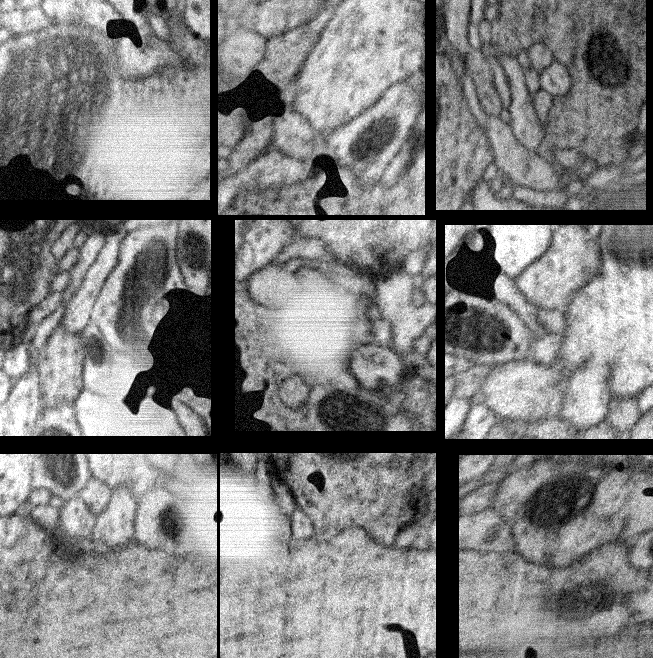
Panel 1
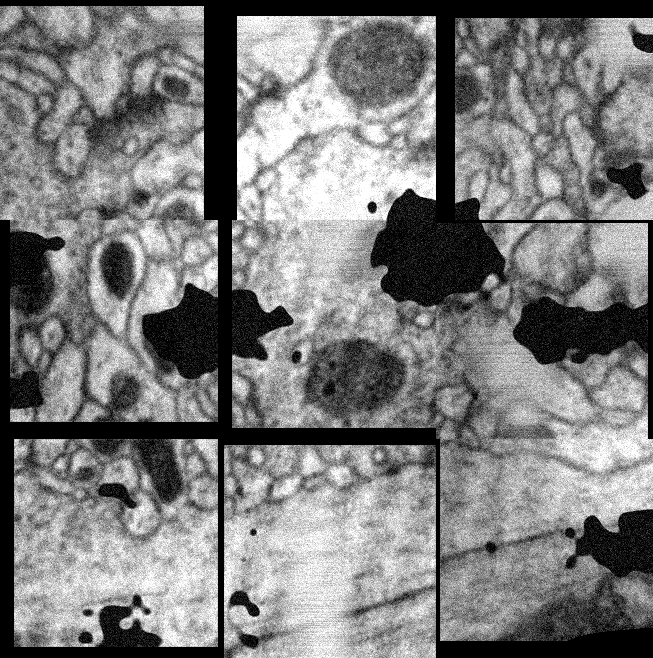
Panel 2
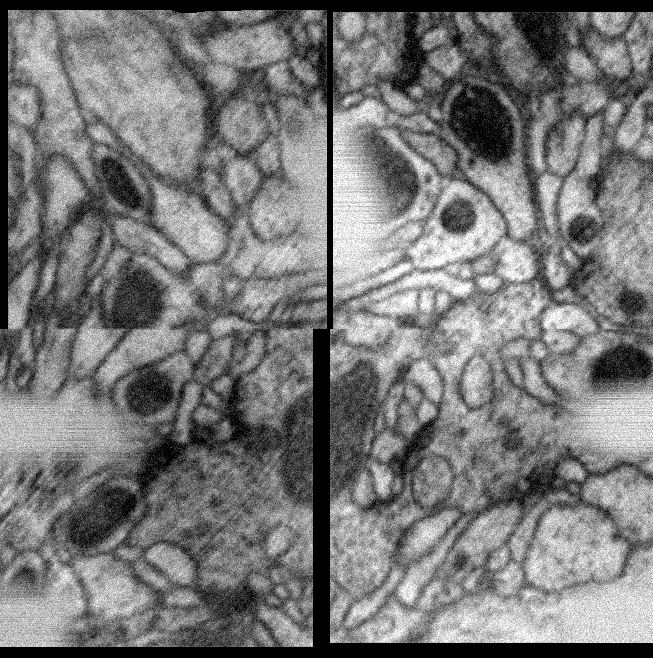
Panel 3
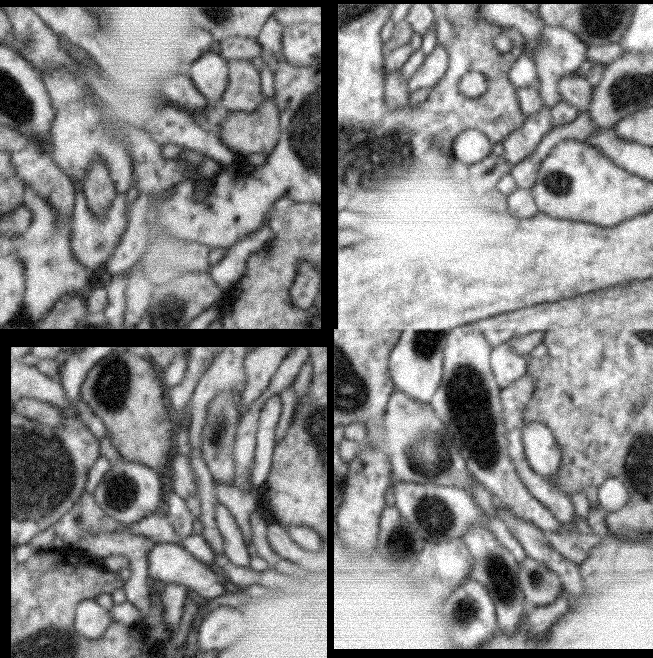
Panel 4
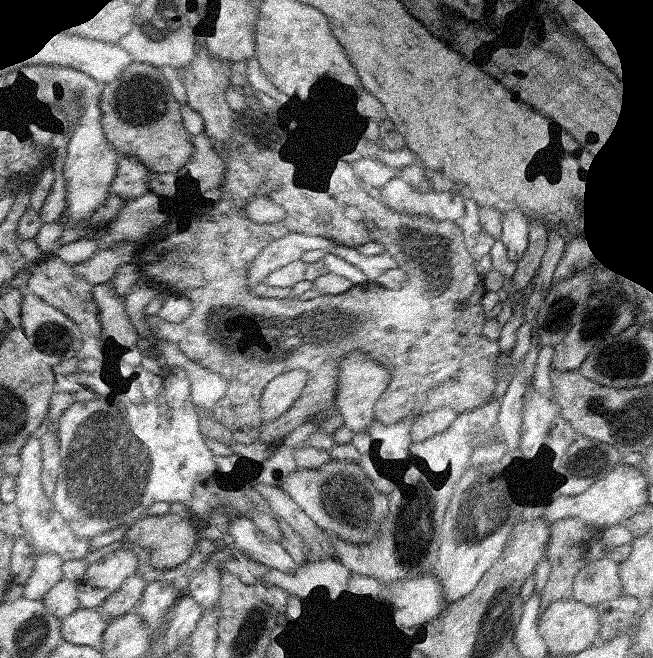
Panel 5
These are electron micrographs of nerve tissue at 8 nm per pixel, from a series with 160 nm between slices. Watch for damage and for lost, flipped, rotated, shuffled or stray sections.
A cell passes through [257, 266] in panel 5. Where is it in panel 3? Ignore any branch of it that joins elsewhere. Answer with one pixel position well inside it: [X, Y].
[423, 373]

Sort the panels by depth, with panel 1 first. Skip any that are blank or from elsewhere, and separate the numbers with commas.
1, 2, 4, 5, 3

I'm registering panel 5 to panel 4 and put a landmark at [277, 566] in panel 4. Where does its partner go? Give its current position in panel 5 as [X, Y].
[33, 170]

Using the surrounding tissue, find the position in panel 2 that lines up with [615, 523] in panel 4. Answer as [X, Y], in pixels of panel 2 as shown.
[281, 461]

